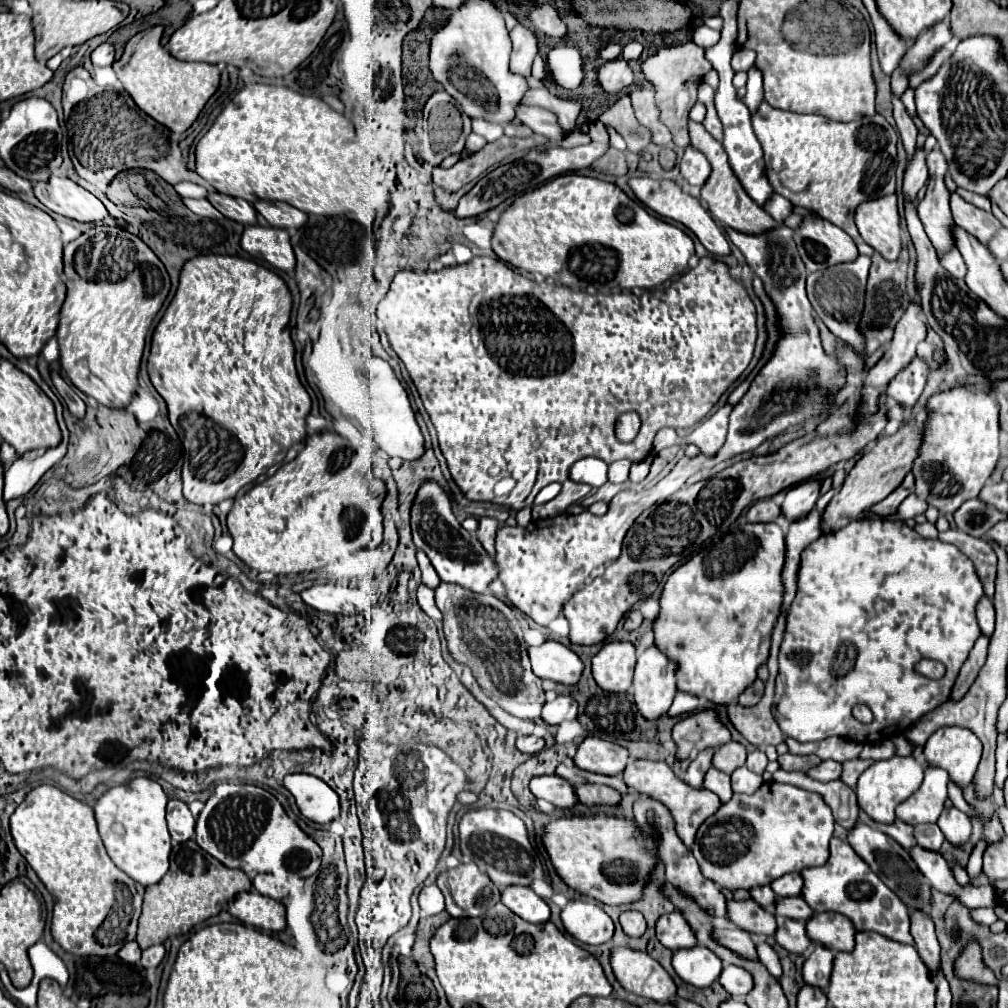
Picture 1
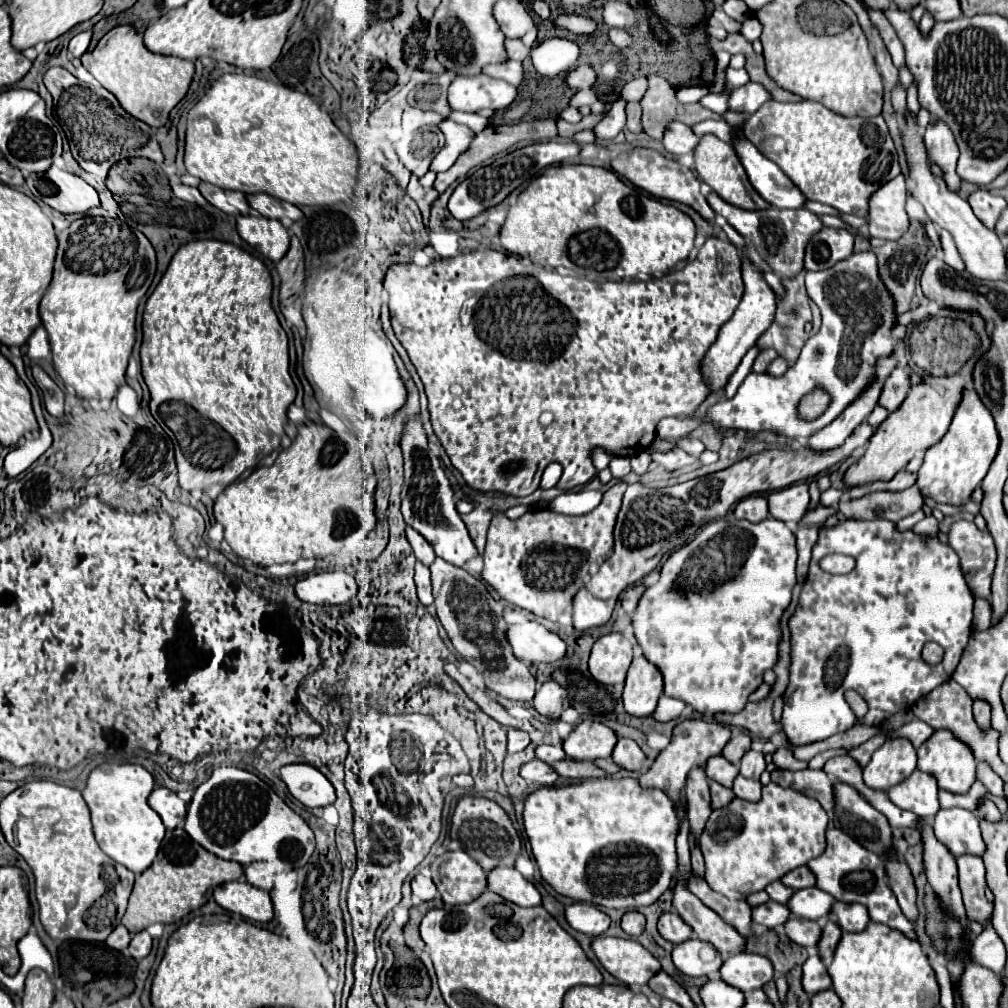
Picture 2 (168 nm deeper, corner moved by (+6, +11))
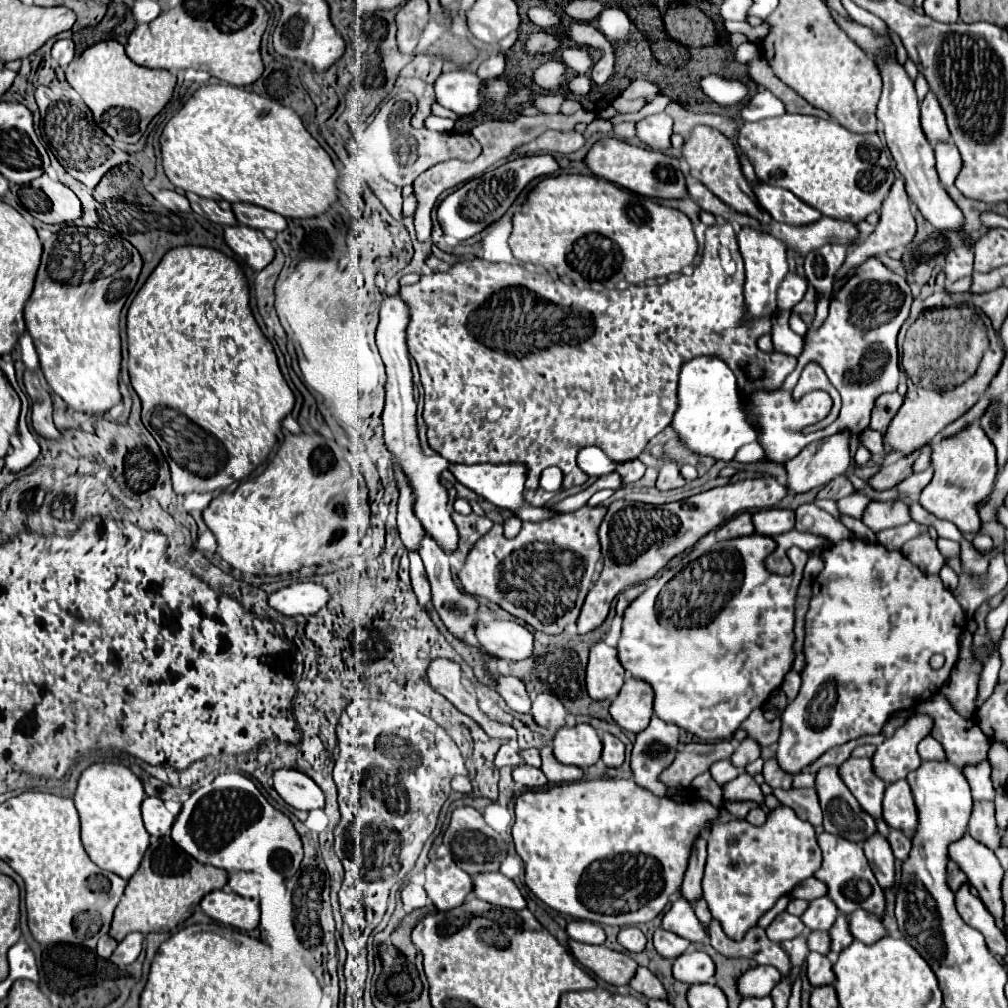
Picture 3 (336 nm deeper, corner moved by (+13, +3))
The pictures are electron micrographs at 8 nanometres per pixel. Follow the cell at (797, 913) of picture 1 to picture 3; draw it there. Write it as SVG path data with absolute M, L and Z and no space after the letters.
M817 898L811 900L807 910L801 916L801 922L809 928L809 930L829 930L837 918L837 906L827 898Z

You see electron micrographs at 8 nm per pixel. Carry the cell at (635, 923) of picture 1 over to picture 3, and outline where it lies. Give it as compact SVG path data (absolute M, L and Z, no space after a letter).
M627 926L627 928L621 928L619 936L617 936L619 944L631 952L641 952L641 948L645 948L645 934L637 928L637 926Z

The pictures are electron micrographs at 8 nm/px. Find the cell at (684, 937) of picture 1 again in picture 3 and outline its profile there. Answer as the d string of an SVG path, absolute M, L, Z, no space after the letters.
M657 928L653 934L653 944L657 952L665 958L675 958L677 954L683 954L689 948L689 942L673 932L667 932L665 928Z

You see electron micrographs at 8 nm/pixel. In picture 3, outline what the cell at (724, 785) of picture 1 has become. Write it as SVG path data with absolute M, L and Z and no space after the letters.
M719 760L717 764L713 764L711 766L711 776L713 776L713 780L723 788L729 780L733 780L737 774L739 774L739 770L729 762L729 760Z

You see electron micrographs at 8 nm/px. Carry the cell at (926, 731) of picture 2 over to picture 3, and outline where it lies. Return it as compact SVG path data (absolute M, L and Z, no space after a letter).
M925 736L919 742L917 750L919 750L921 760L945 760L945 752L943 752L941 744L935 738L931 738L931 736Z

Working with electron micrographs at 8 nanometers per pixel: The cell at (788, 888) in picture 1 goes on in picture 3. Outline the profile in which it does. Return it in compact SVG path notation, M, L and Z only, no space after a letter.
M813 876L811 878L807 878L807 880L803 880L793 892L791 892L791 896L793 898L801 898L801 900L815 900L815 898L821 898L821 896L825 896L827 892L825 892L825 884L821 884L819 880L815 880Z

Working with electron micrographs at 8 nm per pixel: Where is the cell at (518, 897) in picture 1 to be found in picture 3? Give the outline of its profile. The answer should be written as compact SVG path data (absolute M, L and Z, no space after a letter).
M485 872L475 878L473 892L477 898L501 906L501 908L513 908L513 910L523 910L527 906L525 898L521 896L519 888L515 886L513 880L503 876L501 872Z

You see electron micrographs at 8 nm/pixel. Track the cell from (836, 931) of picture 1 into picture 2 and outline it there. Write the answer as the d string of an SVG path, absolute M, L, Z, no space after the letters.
M836 902L832 912L838 918L838 924L844 932L862 932L868 922L868 908L864 908L862 904L846 904L846 902Z

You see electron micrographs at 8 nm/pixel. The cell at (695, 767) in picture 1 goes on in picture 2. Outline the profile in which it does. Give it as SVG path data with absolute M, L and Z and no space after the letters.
M696 768L688 774L686 782L686 798L688 798L688 820L690 820L690 832L692 832L692 842L700 842L704 824L708 822L708 816L712 814L712 800L710 800L710 788L708 788L708 778L706 774Z

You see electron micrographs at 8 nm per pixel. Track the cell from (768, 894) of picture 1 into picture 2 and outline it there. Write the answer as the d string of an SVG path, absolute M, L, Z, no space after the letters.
M772 882L772 884L766 888L766 892L770 894L770 898L772 898L774 902L780 902L780 904L786 904L786 902L792 898L792 894L794 894L794 890L792 890L792 888L786 888L782 882Z

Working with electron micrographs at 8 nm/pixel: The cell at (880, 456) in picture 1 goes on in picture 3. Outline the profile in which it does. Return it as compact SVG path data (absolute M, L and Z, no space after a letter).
M985 318L985 326L987 326L987 332L989 332L989 350L985 352L977 372L967 378L961 386L953 388L953 390L925 390L925 388L919 388L915 386L913 382L909 382L909 390L905 394L905 400L903 400L903 406L899 408L899 412L895 414L895 418L891 420L883 440L885 444L891 448L893 454L897 456L909 456L921 448L925 448L937 434L943 432L943 428L947 424L951 424L953 420L957 420L959 416L963 416L969 408L973 408L981 396L981 392L989 386L991 378L997 374L999 366L1001 366L1001 360L1003 360L1003 348L1001 348L1001 340L999 336L995 334L995 330L991 328L989 320Z

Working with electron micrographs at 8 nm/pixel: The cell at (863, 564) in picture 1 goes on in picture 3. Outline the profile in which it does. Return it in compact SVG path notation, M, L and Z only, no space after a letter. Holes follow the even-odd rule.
M847 538L823 548L825 568L813 580L813 594L805 616L805 668L801 672L801 690L781 714L781 736L777 762L785 772L801 772L815 758L847 740L879 734L887 718L901 710L935 696L947 682L957 658L959 636L967 618L955 594L943 586L937 574L925 574L899 550L887 550L883 544L869 544L859 538ZM933 654L943 654L945 664L939 670L929 666Z

